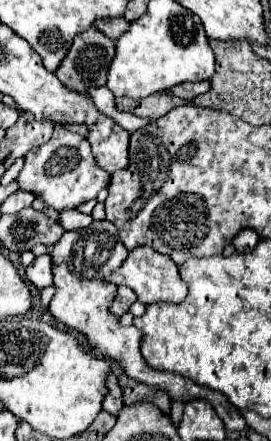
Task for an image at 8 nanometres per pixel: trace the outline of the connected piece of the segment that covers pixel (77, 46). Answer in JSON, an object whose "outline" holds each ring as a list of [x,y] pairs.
{"outline":[[[96,28],[74,38],[62,66],[54,72],[56,78],[78,94],[88,94],[90,88],[106,84],[108,66],[114,58],[114,42]]]}

